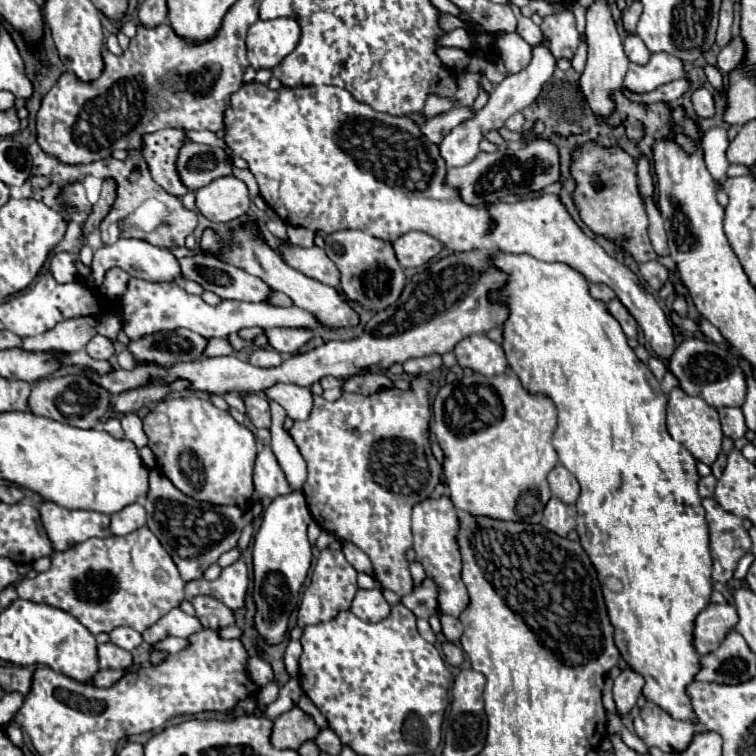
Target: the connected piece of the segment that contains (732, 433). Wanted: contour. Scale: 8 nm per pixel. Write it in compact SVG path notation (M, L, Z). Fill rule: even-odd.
M726 407L726 409L718 409L720 413L720 423L722 423L722 431L726 437L730 439L740 439L744 437L744 433L748 431L746 423L744 423L744 415L740 407Z

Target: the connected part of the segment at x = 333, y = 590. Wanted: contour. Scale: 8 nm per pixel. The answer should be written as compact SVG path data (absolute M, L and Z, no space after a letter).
M332 549L320 551L316 567L312 571L310 585L304 589L304 595L302 595L302 603L300 603L300 609L298 609L296 625L298 627L306 627L306 625L322 623L322 621L332 621L340 611L350 609L354 593L358 591L356 575L358 575L356 569L346 561L342 551L332 551Z

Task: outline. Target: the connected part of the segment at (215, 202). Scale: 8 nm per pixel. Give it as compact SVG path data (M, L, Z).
M234 175L214 179L196 191L196 207L210 221L232 221L250 207L248 187Z

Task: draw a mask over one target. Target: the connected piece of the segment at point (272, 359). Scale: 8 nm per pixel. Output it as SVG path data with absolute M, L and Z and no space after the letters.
M256 349L250 355L250 363L256 367L278 367L282 363L282 357L274 349Z

